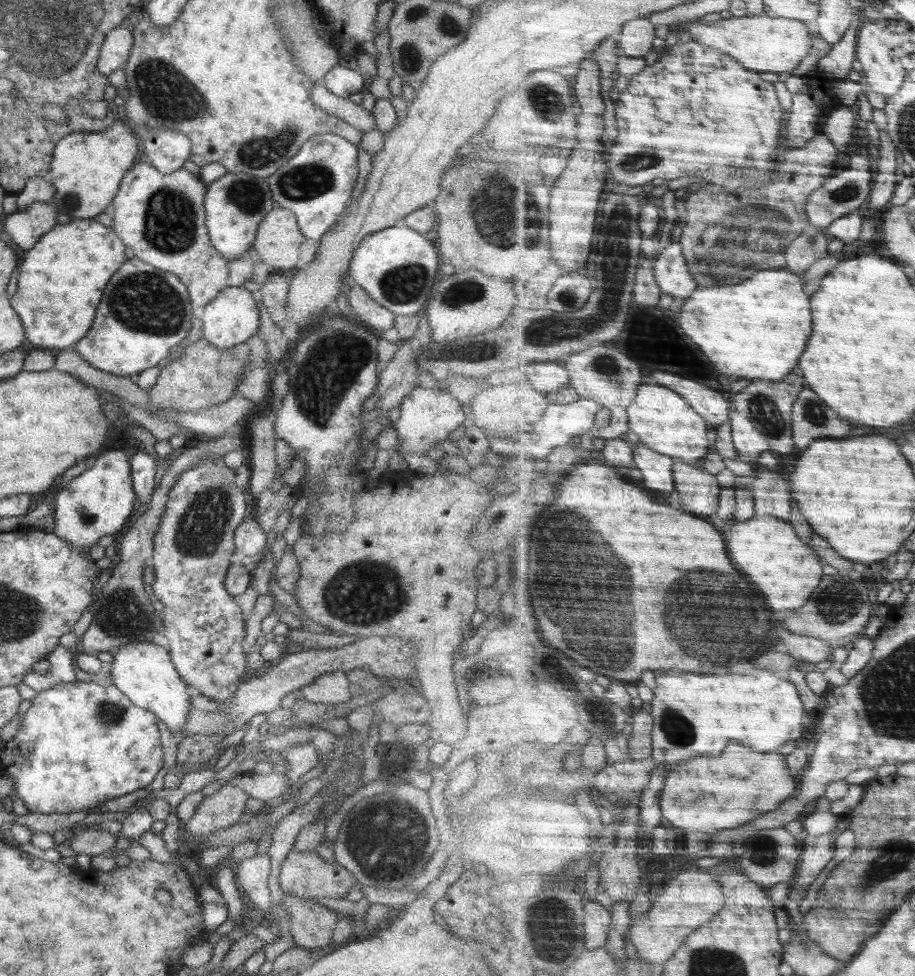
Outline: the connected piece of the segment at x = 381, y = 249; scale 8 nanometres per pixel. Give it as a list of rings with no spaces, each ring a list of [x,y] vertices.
[[[392,226],[368,234],[354,250],[349,264],[351,283],[360,286],[370,297],[395,315],[424,313],[432,289],[440,278],[441,260],[435,245],[424,234],[409,227]]]

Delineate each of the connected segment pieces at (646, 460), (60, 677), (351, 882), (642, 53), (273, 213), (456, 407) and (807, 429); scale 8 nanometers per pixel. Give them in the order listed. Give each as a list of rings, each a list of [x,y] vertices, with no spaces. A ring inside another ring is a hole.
[[[639,442],[635,447],[635,462],[644,472],[644,484],[654,490],[676,490],[675,463],[674,457],[664,456],[646,444]]]
[[[59,644],[45,658],[50,662],[50,667],[45,674],[38,674],[35,671],[25,674],[22,684],[28,686],[32,692],[40,693],[55,686],[77,680],[74,671],[76,667],[74,652],[70,648]]]
[[[292,848],[280,867],[279,888],[297,898],[343,898],[358,883],[357,878],[338,862],[328,863],[315,850]]]
[[[648,17],[628,22],[620,35],[622,55],[629,57],[645,57],[652,52],[656,42],[656,25]]]
[[[274,206],[259,224],[252,248],[262,262],[290,274],[300,261],[300,247],[306,240],[300,233],[296,215]]]
[[[416,385],[412,392],[404,397],[399,407],[400,417],[394,427],[401,442],[398,449],[403,454],[407,467],[410,472],[434,475],[439,468],[434,457],[435,446],[441,440],[446,441],[448,435],[462,425],[466,418],[460,401],[456,400],[446,389],[439,391]]]
[[[814,390],[801,392],[793,412],[794,436],[797,448],[808,450],[818,438],[842,438],[850,434],[850,422],[840,418]]]

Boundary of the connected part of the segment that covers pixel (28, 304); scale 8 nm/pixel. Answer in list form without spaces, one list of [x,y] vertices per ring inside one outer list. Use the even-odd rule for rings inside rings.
[[[72,219],[69,224],[56,224],[50,232],[46,232],[32,250],[24,254],[18,276],[18,290],[10,297],[10,304],[20,317],[25,330],[25,339],[42,350],[62,350],[73,348],[86,336],[92,322],[94,312],[100,302],[102,290],[112,278],[112,274],[122,266],[124,260],[124,244],[109,227],[93,219]]]

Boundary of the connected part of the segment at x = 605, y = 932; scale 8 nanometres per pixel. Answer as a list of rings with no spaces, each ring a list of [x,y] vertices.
[[[598,901],[586,905],[585,927],[587,930],[587,948],[596,950],[606,947],[613,930],[613,915]]]

